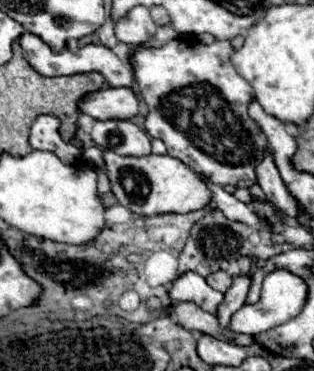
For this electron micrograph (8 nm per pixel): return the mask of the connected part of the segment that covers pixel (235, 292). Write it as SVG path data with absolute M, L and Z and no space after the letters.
M236 275L232 287L224 293L224 301L220 303L218 313L216 313L218 323L220 323L222 327L228 327L228 325L230 325L230 317L246 303L248 289L250 289L250 277Z

